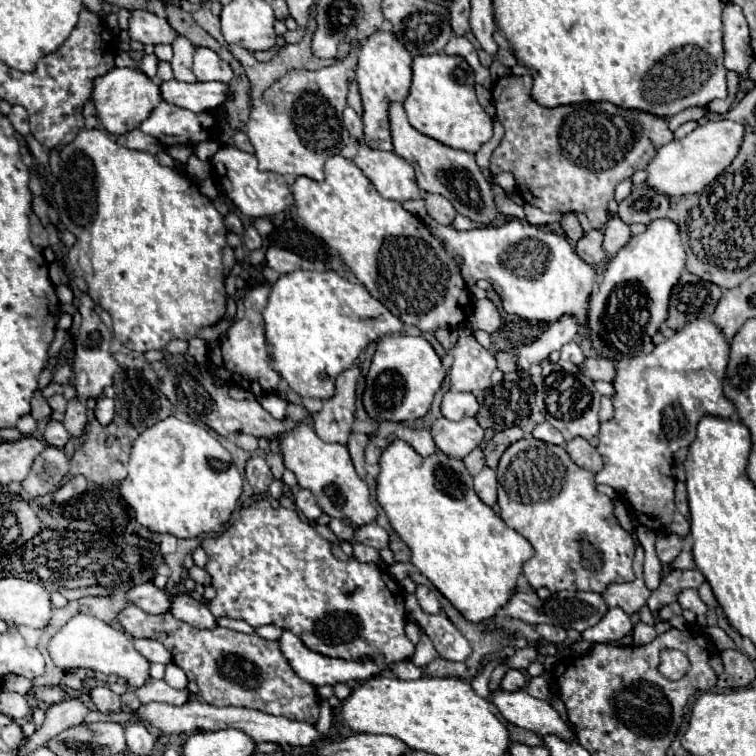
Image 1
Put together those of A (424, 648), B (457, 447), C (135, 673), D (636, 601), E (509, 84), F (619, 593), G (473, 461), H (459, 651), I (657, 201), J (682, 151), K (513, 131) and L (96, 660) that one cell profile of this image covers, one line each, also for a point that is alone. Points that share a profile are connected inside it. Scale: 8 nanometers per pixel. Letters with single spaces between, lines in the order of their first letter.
A
B
C L
D F
E K
G
H
I
J

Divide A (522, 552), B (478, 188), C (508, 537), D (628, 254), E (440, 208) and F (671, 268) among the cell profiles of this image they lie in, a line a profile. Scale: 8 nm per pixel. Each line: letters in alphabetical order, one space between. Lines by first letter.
A C
B
D F
E

